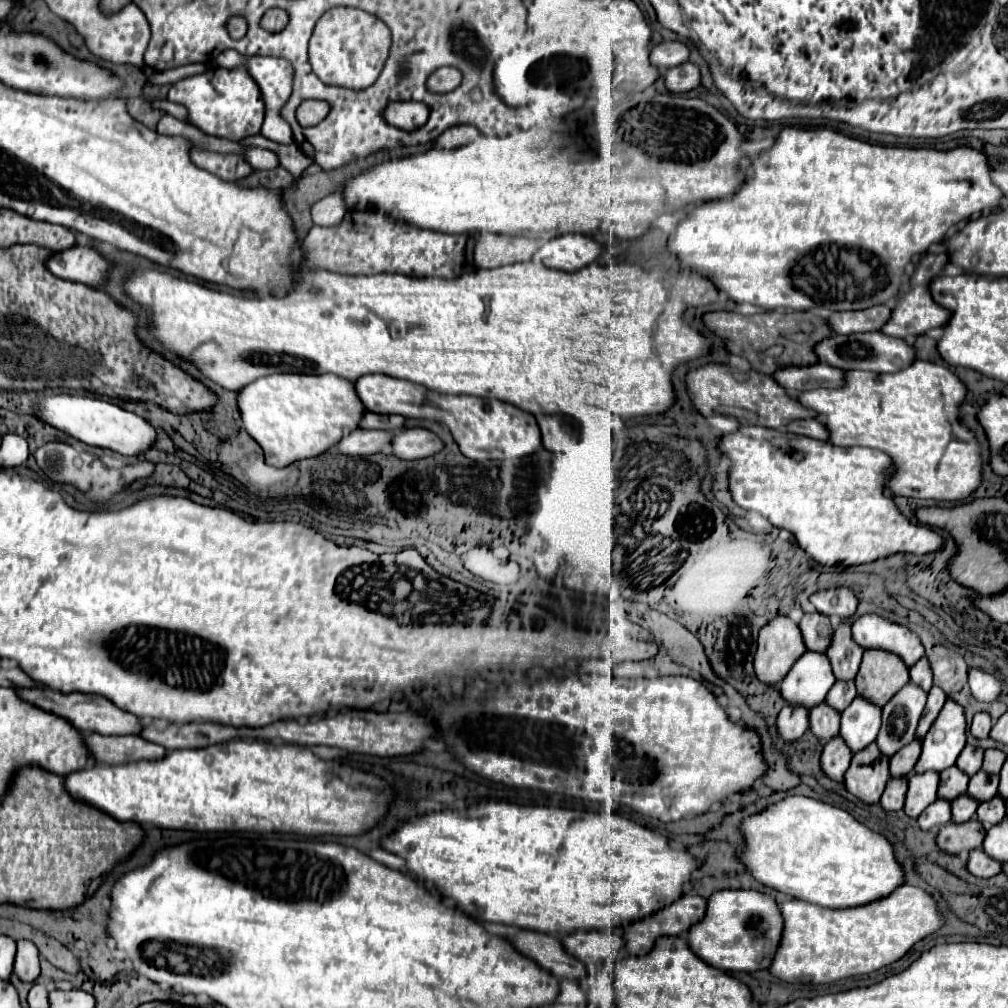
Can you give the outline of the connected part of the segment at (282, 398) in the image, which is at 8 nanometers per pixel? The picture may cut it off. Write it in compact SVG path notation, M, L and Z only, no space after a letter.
M274 373L260 377L238 391L238 411L242 417L244 431L264 449L268 465L286 467L298 459L316 457L330 449L336 441L358 427L358 419L364 413L360 399L356 397L354 385L338 375L296 375L296 373Z

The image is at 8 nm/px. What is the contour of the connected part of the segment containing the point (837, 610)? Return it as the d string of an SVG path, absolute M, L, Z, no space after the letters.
M838 587L838 589L828 589L828 591L818 591L810 597L810 603L816 607L816 611L832 617L852 617L856 613L858 601L854 597L854 593L846 587Z

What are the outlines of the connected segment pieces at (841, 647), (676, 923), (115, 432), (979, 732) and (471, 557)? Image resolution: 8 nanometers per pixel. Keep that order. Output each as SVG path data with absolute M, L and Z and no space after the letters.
M836 625L832 645L826 653L836 681L854 681L862 653L864 651L850 637L850 625Z
M682 895L672 905L650 913L638 921L624 925L624 943L630 955L646 955L656 937L680 935L688 925L696 923L706 911L706 899L698 895Z
M68 393L44 395L44 397L38 397L34 401L34 415L40 421L72 435L74 439L78 439L86 445L112 449L112 451L128 455L128 457L146 451L156 439L156 431L152 429L152 425L148 421L144 421L136 413L130 413L130 411L110 403L110 401L100 399L100 397L68 395Z
M976 713L972 719L972 725L970 725L970 733L974 739L986 739L990 733L990 727L992 727L990 715L988 713Z
M474 547L468 551L466 559L464 559L464 567L486 581L492 583L514 583L520 579L520 567L514 561L506 561L502 563L500 559L496 559L492 555L492 551L486 551L488 547Z

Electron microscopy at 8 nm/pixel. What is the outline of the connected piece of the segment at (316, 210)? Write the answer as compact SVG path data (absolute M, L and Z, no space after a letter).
M332 193L332 195L316 201L316 203L310 207L314 225L324 225L324 227L326 227L326 225L328 225L328 227L338 225L344 219L344 213L346 213L345 206L342 193Z

